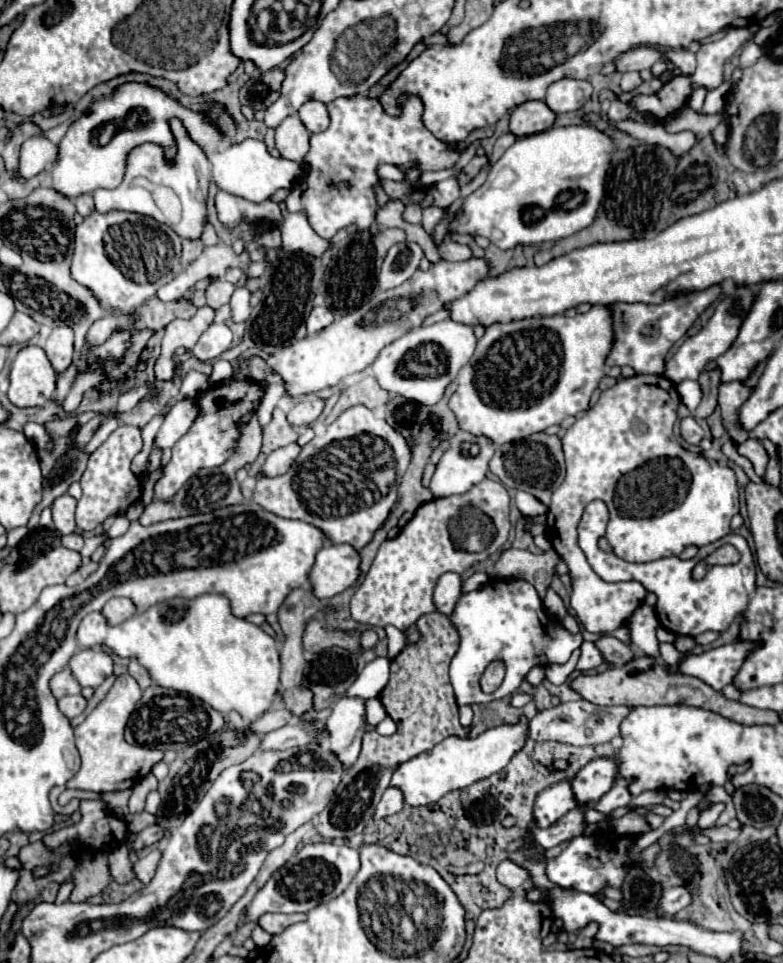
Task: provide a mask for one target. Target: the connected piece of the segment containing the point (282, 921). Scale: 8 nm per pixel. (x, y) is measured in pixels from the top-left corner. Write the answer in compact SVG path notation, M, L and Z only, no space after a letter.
M265 913L263 917L259 917L259 925L271 933L271 935L277 935L281 933L283 929L287 929L289 925L293 923L299 923L299 921L305 921L307 915L305 913L293 913L293 915L283 915L283 913Z

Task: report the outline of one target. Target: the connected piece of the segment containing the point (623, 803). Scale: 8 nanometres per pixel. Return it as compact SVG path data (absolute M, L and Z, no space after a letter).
M625 777L617 779L615 785L611 787L611 791L599 799L599 803L597 803L595 809L597 811L603 811L603 813L609 813L609 811L613 811L617 807L627 807L629 801L631 801L631 797L633 797L629 793L629 783L631 781L627 781Z

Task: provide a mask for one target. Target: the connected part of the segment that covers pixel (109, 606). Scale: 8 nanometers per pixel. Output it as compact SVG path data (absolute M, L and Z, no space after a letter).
M113 597L105 603L103 615L109 619L111 625L117 625L135 615L135 603L129 597Z

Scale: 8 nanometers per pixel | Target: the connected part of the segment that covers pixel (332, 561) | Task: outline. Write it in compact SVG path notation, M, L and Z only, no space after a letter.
M325 545L315 555L315 565L309 573L309 585L315 597L329 599L359 577L359 553L351 545Z

